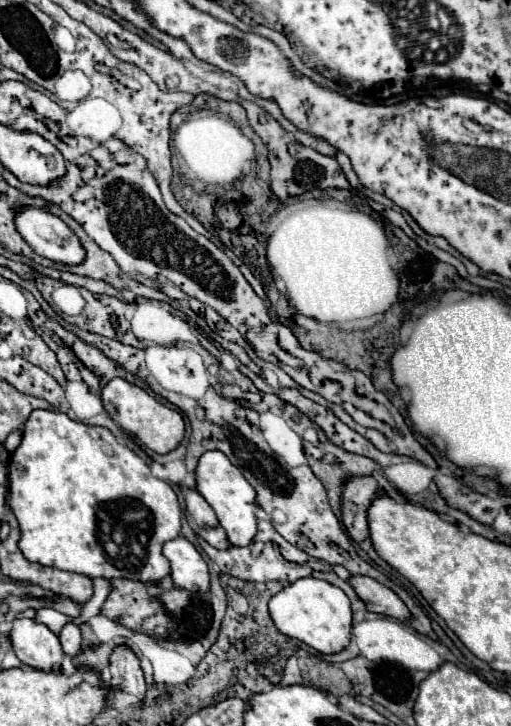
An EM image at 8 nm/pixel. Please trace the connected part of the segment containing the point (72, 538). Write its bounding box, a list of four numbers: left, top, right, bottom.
[5,409,181,583]

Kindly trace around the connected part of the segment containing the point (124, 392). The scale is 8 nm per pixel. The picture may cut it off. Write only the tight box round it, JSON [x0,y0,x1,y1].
[101,379,185,453]

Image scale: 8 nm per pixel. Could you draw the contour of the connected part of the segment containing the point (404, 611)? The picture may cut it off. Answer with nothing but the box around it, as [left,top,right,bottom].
[349,575,411,621]

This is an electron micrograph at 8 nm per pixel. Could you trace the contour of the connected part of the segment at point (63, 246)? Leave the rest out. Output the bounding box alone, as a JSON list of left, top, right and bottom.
[15,207,85,265]

